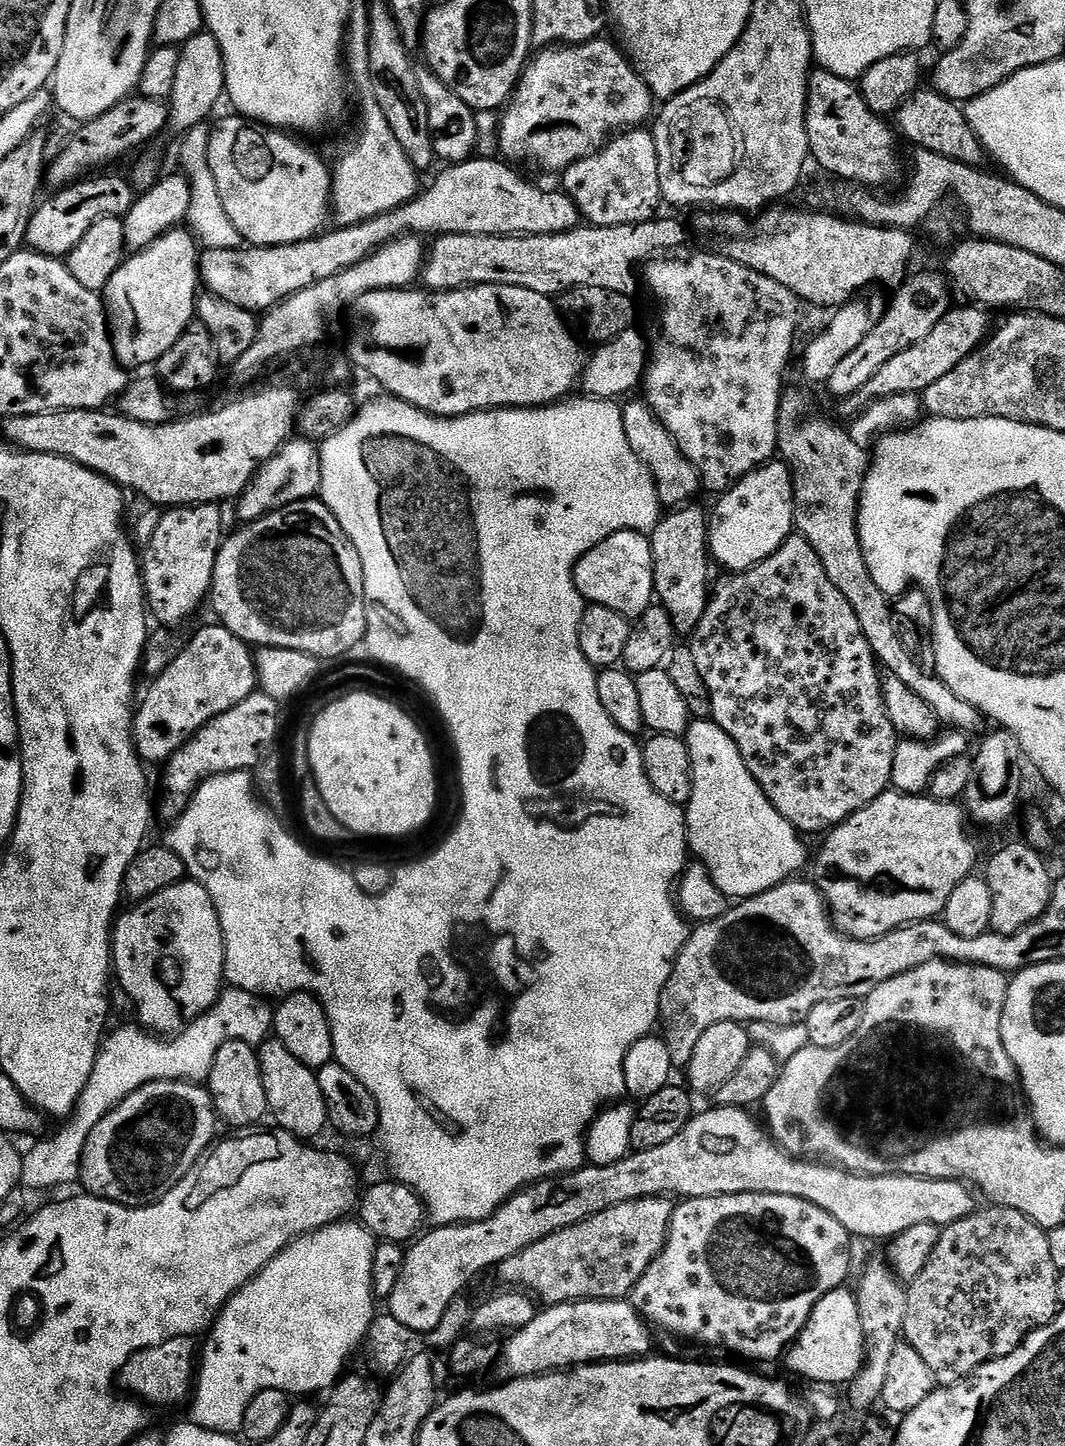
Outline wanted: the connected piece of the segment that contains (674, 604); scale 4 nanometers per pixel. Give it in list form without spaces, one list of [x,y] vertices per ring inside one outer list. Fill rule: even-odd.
[[[692,502],[682,508],[669,511],[656,523],[650,533],[652,542],[652,565],[654,566],[655,599],[667,609],[677,633],[695,632],[698,622],[708,605],[710,580],[708,584],[708,564],[710,549],[708,534],[710,520],[699,508],[699,503]]]

